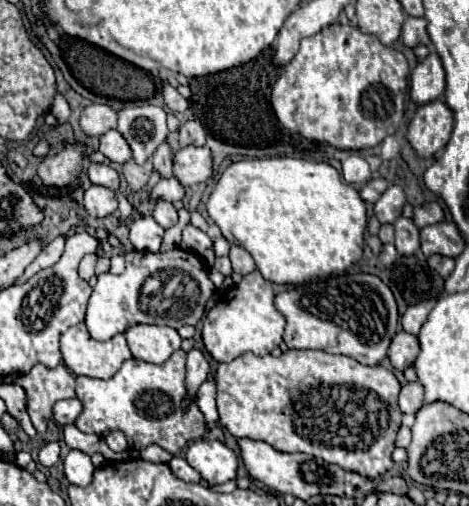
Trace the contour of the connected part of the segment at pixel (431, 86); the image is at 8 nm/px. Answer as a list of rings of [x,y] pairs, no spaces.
[[[429,53],[419,65],[411,71],[411,99],[417,105],[431,103],[445,93],[445,71],[441,69],[441,61],[437,61],[437,53]]]

